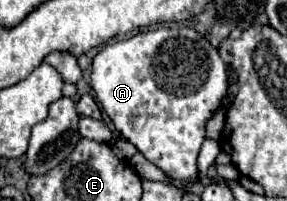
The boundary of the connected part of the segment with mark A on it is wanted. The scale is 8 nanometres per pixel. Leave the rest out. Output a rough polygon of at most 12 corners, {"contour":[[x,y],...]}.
{"contour":[[191,27],[107,43],[91,87],[173,181],[199,177],[227,65]]}

